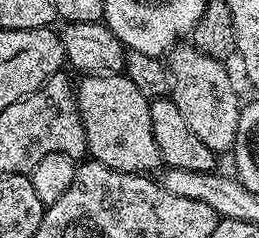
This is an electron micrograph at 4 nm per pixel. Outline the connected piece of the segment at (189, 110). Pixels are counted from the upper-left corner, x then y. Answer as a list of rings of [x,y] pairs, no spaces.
[[[178,45],[169,52],[167,66],[171,76],[171,98],[179,105],[179,113],[191,128],[191,133],[215,153],[232,152],[233,142],[237,140],[242,100],[237,100],[233,79],[229,76],[222,60],[208,56],[194,45]]]

